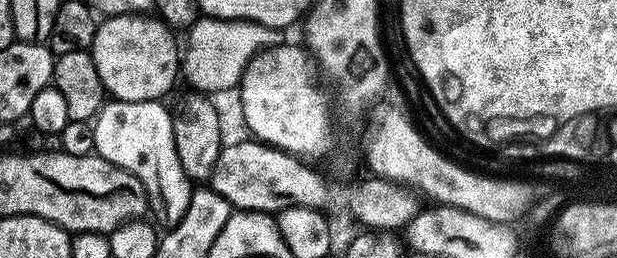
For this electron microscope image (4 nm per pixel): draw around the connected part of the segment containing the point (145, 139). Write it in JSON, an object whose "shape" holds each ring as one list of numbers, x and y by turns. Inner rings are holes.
{"shape":[[105,101,91,123,92,145,95,153,110,164,130,172,146,188,151,209,167,224,182,220,194,193,194,186,178,164,174,148,173,115,168,114,163,101,122,102]]}

